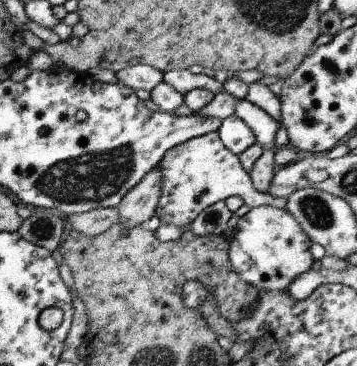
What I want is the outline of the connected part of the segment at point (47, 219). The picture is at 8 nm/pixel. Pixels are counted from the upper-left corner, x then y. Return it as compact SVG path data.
M33 207L30 211L28 218L22 219L16 231L24 240L52 252L58 248L64 232L63 217L45 208Z

